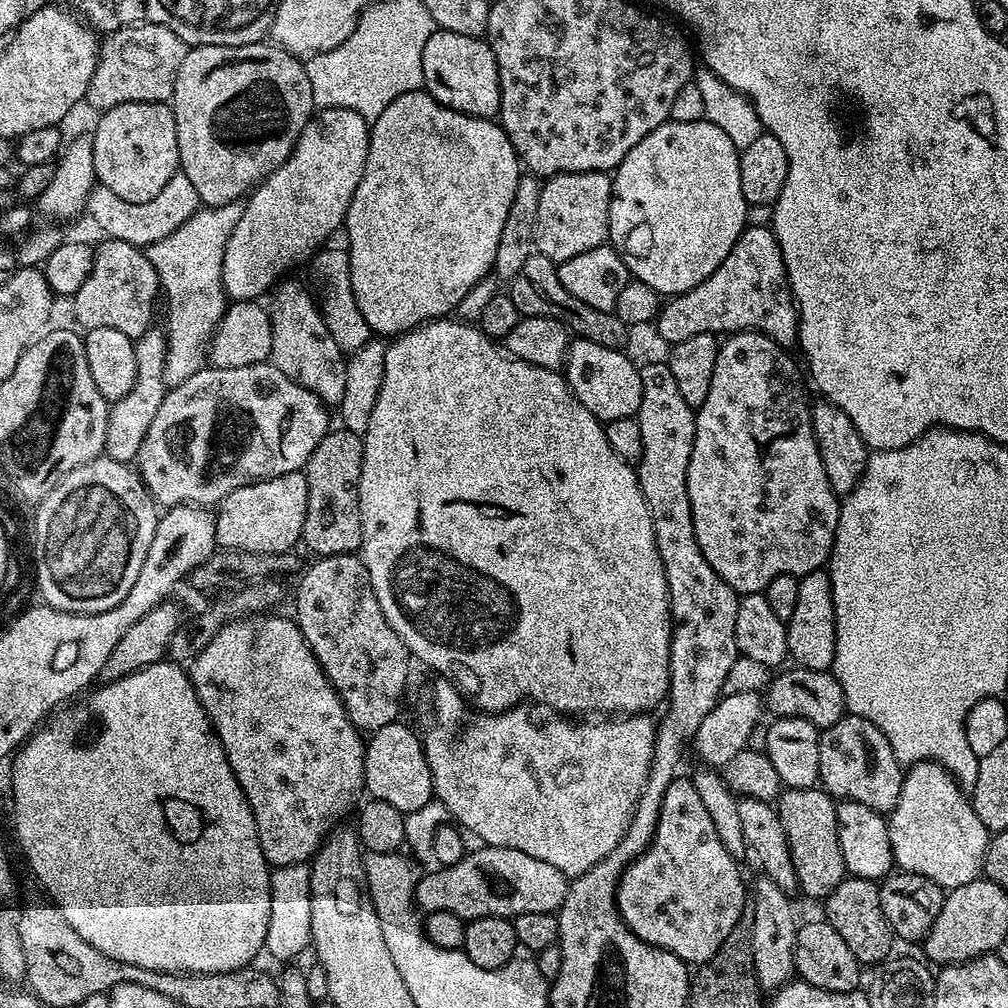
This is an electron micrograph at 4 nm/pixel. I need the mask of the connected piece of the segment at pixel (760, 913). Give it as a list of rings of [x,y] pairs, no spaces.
[[[762,874],[758,878],[754,884],[754,897],[752,897],[755,906],[752,953],[755,974],[761,989],[774,992],[789,983],[795,973],[793,950],[796,945],[798,919],[796,920],[789,893],[784,892],[769,876]]]

